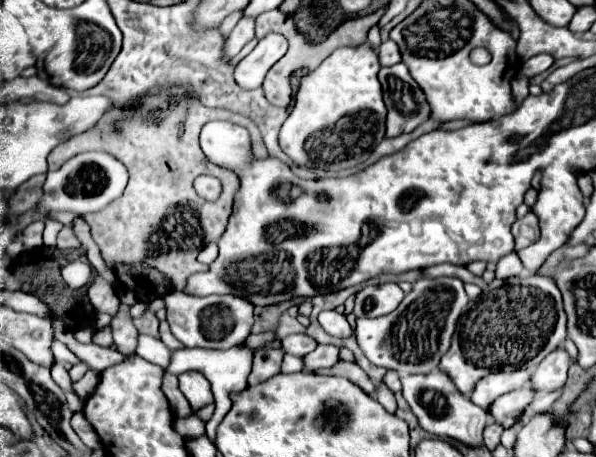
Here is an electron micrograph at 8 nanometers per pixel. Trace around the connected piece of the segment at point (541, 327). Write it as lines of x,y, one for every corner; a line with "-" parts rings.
533,274
527,278
515,276
509,280
495,278
491,284
483,288
481,296
471,304
471,308
459,318
451,340
451,348
441,358
439,370
453,380
453,384
463,396
469,396
477,380
481,380
487,374
533,370
547,354
551,354
555,348
561,346
565,336
567,336
567,316
563,310
561,294
551,278
539,276
539,274

